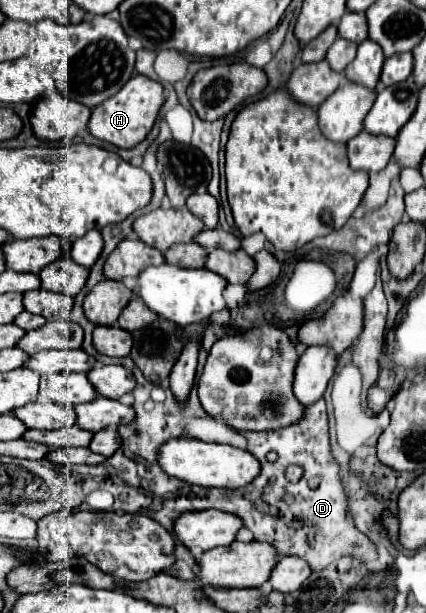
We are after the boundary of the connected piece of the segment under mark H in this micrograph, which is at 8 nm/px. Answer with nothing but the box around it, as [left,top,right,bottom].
[88,74,164,148]

